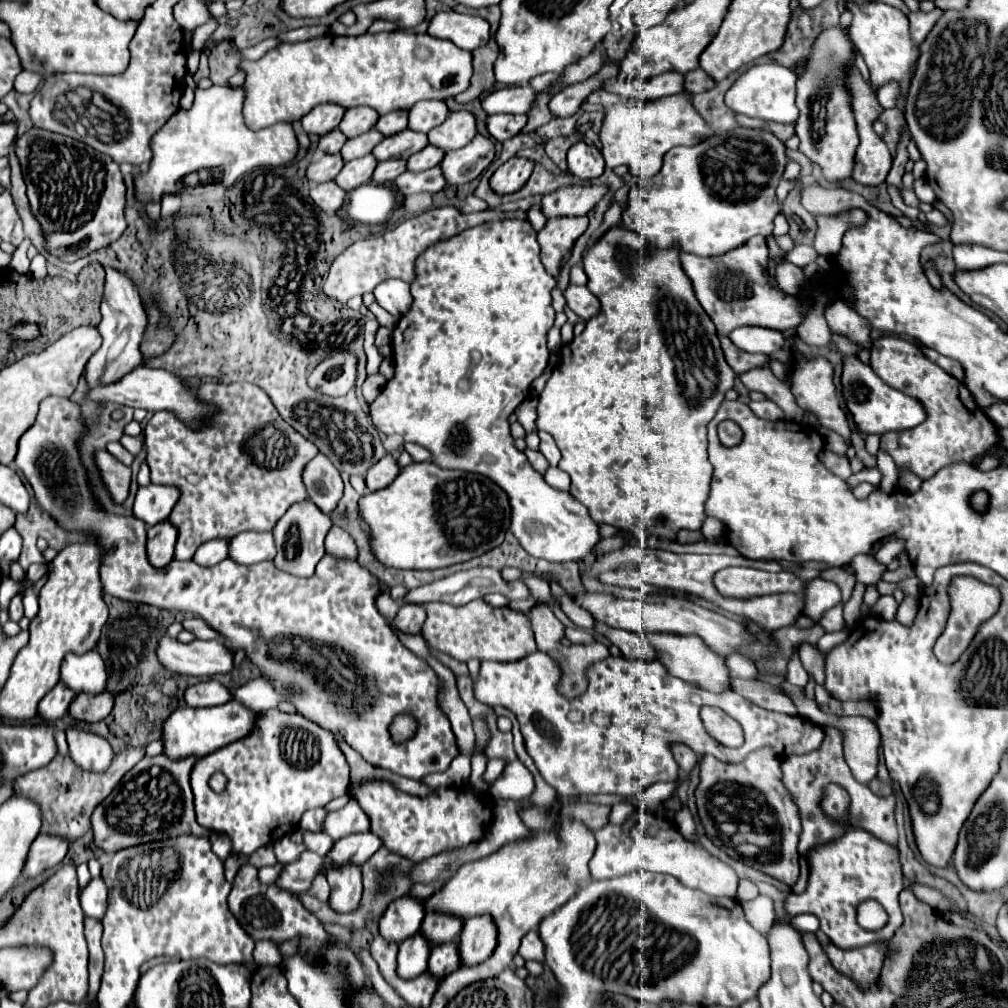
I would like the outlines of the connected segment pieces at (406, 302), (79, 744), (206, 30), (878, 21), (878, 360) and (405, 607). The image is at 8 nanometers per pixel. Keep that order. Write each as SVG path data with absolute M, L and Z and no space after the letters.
M400 280L382 282L380 286L376 286L374 296L376 296L376 302L396 318L402 318L406 310L412 306L410 284Z
M68 728L66 738L70 746L70 758L74 760L78 768L86 772L102 774L112 764L114 750L102 736L76 730L76 728Z
M210 18L210 22L206 22L204 26L198 26L198 28L194 30L194 40L192 40L194 49L200 50L203 48L206 38L208 38L214 30L216 30L216 20L214 20L214 18Z
M868 2L862 6L856 4L846 4L852 12L852 26L850 26L850 38L854 46L860 50L868 70L870 70L870 84L872 88L882 88L890 82L896 82L900 86L902 98L908 92L912 72L918 60L918 44L910 38L908 30L908 16L902 14L898 8L888 6L884 2Z
M882 336L872 342L870 366L888 386L920 400L926 408L926 420L920 426L902 432L888 432L880 438L880 450L894 458L900 472L908 470L920 480L928 480L946 466L956 462L972 464L978 456L998 452L998 428L982 410L978 428L978 406L968 388L954 376L946 374L938 364L930 362L916 344L898 336Z
M402 604L400 612L394 620L394 626L404 632L410 632L410 634L420 634L424 622L426 622L426 606L424 604Z

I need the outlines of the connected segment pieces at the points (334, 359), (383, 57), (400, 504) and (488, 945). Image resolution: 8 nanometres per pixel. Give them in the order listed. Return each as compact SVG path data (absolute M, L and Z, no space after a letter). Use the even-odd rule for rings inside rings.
M336 352L322 360L308 376L308 386L320 390L326 396L344 396L354 388L356 380L356 356L350 352Z
M394 30L394 32L380 32L380 34L362 34L362 36L334 36L334 34L328 34L328 36L322 36L322 38L312 38L312 40L306 40L306 42L294 42L294 44L278 44L276 48L268 50L260 60L242 60L240 62L240 70L246 74L244 78L244 122L250 130L260 130L260 128L268 128L268 126L274 126L276 122L298 122L304 114L308 114L314 106L318 104L338 104L342 108L356 108L356 106L370 106L374 108L380 116L382 114L388 114L392 110L410 110L416 102L420 100L446 100L450 96L456 96L460 92L464 92L468 88L468 82L470 82L470 76L472 76L472 54L466 52L466 50L460 50L454 42L450 40L442 40L442 38L434 38L430 34L414 34L414 32L406 32L406 30ZM416 44L428 44L432 48L432 56L428 60L418 60L414 58L414 46Z
M434 462L410 464L396 480L358 502L378 562L400 570L434 570L468 562L500 546L510 528L510 504L500 486L480 474L442 470Z
M470 918L464 922L460 938L458 938L458 954L462 966L476 966L486 960L496 948L496 926L492 926L492 918Z

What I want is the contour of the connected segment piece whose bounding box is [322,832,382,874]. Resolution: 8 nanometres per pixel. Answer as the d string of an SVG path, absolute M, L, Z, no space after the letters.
M372 832L350 834L350 836L334 842L330 852L324 856L322 874L326 874L330 868L338 868L338 866L346 866L346 864L362 866L380 846L382 846L380 838Z

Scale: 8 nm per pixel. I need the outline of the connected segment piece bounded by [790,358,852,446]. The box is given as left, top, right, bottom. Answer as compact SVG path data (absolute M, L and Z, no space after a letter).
M816 358L816 360L806 360L800 368L796 368L792 372L792 394L798 402L798 406L806 412L812 412L818 420L818 424L822 428L828 428L832 432L836 432L838 436L844 438L844 442L848 446L852 446L852 430L848 426L847 415L840 405L840 397L836 393L836 387L834 382L832 382L832 364L824 358Z

